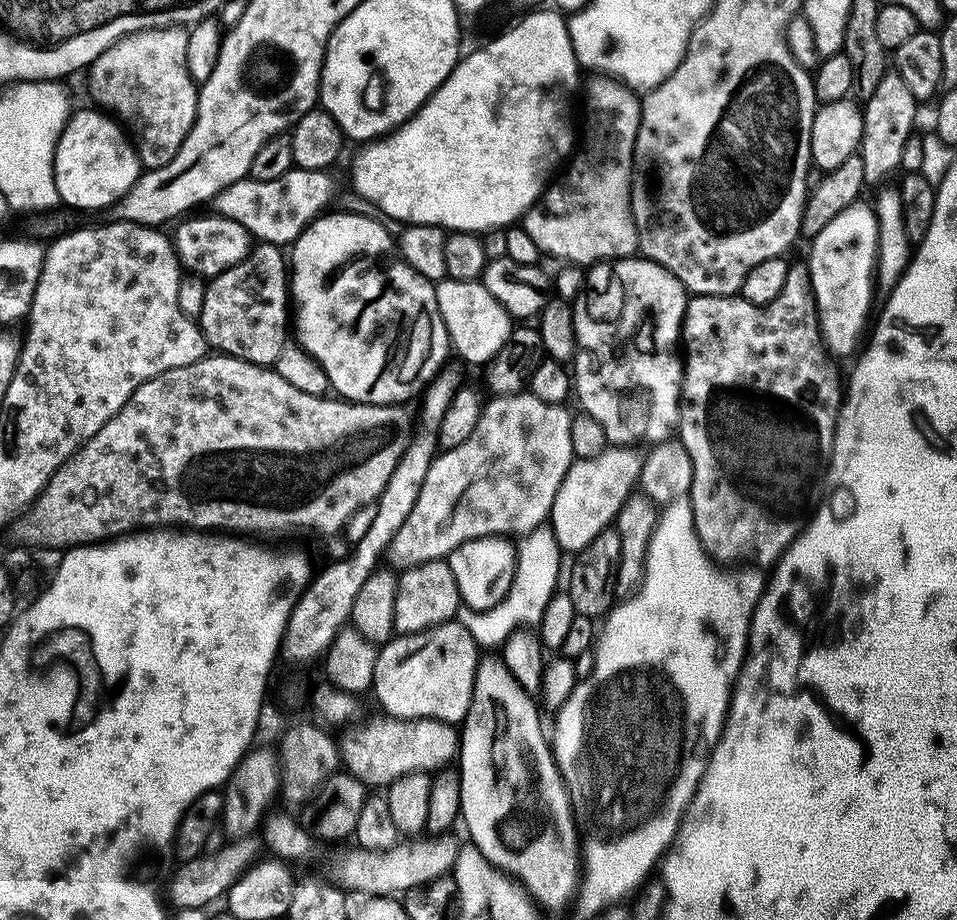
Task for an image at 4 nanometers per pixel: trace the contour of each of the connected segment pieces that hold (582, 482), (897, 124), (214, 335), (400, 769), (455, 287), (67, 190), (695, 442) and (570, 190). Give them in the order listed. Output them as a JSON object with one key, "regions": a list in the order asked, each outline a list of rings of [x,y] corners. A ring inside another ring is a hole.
{"regions":[[[[609,446],[594,458],[576,460],[568,467],[566,478],[552,503],[551,527],[565,553],[581,552],[603,528],[609,527],[620,507],[633,495],[644,465],[645,453],[636,446]]],[[[885,71],[874,94],[863,105],[864,125],[858,155],[864,160],[864,178],[869,185],[876,183],[893,169],[896,170],[902,158],[902,146],[908,136],[913,135],[912,123],[916,120],[918,101],[911,93],[899,71]]],[[[257,243],[241,264],[236,264],[207,281],[206,298],[202,302],[198,323],[209,343],[221,353],[239,356],[252,364],[272,366],[284,344],[290,340],[290,272],[286,267],[285,253],[283,256],[280,252],[283,251],[275,244]]],[[[379,715],[370,717],[365,724],[345,727],[345,732],[338,736],[338,751],[343,767],[366,786],[387,786],[411,772],[432,774],[453,763],[458,752],[458,732],[453,725],[445,724],[442,720],[399,720],[397,716]]],[[[445,278],[435,285],[435,290],[439,319],[444,319],[444,328],[457,352],[470,364],[487,365],[506,346],[506,338],[510,338],[514,327],[513,317],[480,280]]],[[[92,108],[73,111],[67,126],[59,129],[53,178],[59,199],[64,204],[66,202],[72,208],[108,210],[126,195],[130,186],[134,186],[142,165],[125,129],[111,115]]],[[[793,263],[786,274],[782,294],[769,304],[746,302],[743,296],[697,296],[689,299],[682,325],[682,387],[678,439],[686,446],[692,463],[692,491],[690,503],[696,520],[696,537],[709,556],[720,562],[751,562],[756,566],[775,565],[804,529],[810,509],[817,503],[815,488],[821,487],[826,476],[832,443],[836,433],[836,417],[842,403],[842,376],[836,369],[837,361],[830,358],[824,336],[820,333],[820,316],[816,313],[816,298],[812,293],[812,278],[807,263]]],[[[592,75],[582,84],[584,137],[579,137],[578,150],[567,161],[568,169],[566,164],[522,217],[526,234],[534,238],[541,253],[581,266],[635,256],[640,247],[640,229],[632,215],[632,190],[642,100],[615,76]]]]}

